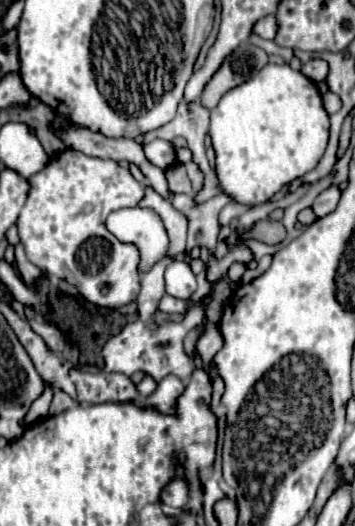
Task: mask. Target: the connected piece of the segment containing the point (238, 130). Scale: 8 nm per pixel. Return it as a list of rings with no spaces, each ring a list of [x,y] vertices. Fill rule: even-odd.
[[[266,64],[266,68],[262,68],[252,80],[232,88],[230,92],[226,92],[222,96],[222,100],[218,102],[218,106],[210,112],[210,138],[212,138],[212,146],[214,146],[214,152],[216,152],[216,172],[218,172],[218,178],[220,178],[220,184],[222,184],[222,190],[230,196],[234,196],[236,202],[242,202],[242,204],[262,204],[266,200],[270,200],[280,188],[282,184],[288,184],[292,180],[296,180],[298,176],[304,176],[308,170],[312,170],[320,156],[324,154],[324,148],[326,148],[326,142],[328,142],[328,114],[326,110],[322,108],[322,96],[316,88],[316,84],[312,80],[308,80],[306,76],[302,76],[300,72],[292,70],[288,64]]]

